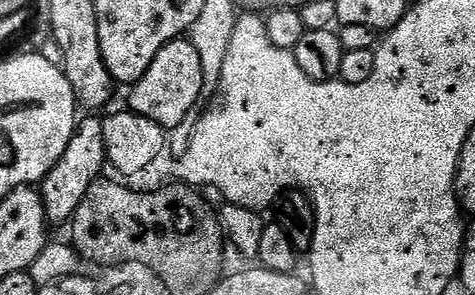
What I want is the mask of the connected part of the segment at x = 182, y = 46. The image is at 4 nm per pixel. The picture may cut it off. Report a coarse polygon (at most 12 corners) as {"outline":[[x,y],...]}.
{"outline":[[192,39],[172,40],[128,107],[164,130],[202,99]]}

